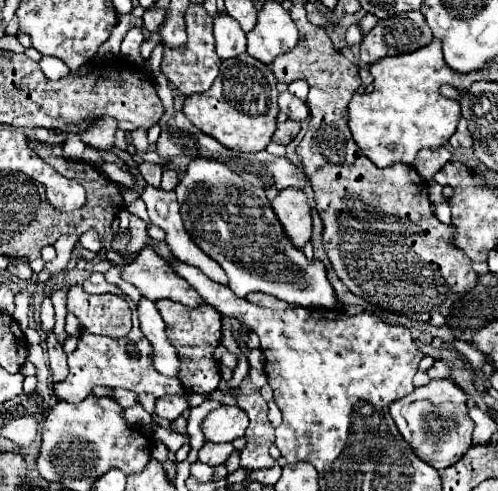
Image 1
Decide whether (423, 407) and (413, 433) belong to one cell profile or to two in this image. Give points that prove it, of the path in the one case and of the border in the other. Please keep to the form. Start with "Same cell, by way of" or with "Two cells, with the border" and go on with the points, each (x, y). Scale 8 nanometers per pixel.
Same cell, by way of (416, 435)

